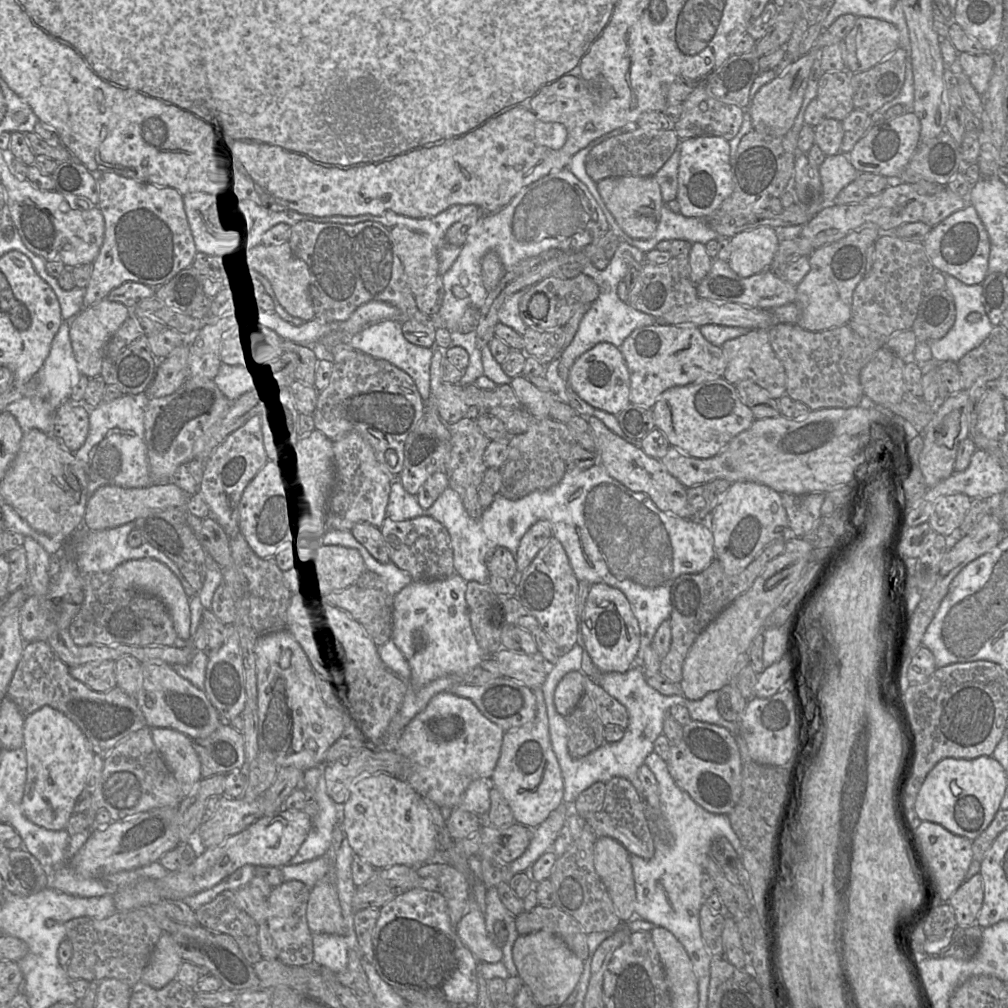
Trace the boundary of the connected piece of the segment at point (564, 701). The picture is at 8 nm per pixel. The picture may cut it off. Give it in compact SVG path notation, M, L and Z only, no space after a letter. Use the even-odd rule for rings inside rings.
M573 671L564 676L554 693L554 704L561 716L568 716L585 693L585 675Z

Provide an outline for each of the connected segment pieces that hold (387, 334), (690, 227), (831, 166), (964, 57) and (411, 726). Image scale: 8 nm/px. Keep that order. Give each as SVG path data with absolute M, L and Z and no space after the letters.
M382 320L369 324L349 339L349 343L356 350L378 359L383 359L406 372L425 402L430 396L430 364L433 355L432 348L421 347L405 339L401 323L397 320Z
M601 203L598 205L607 219L610 230L622 241L637 247L645 254L655 249L657 244L663 240L685 240L691 244L701 243L705 245L710 240L721 238L716 232L707 227L703 219L685 217L681 213L672 212L664 205L654 235L647 240L634 239L620 228L615 218L611 216L607 206L602 206Z
M843 153L826 156L818 167L818 172L823 186L825 207L834 205L838 193L858 177L858 172L848 161L847 154Z
M960 52L957 60L972 86L978 94L983 95L989 87L993 72L994 60L990 53L974 55Z
M452 691L436 694L427 706L404 728L393 749L409 762L406 781L423 798L428 798L441 809L457 808L468 786L477 779L492 778L500 757L505 731L485 717L474 702Z

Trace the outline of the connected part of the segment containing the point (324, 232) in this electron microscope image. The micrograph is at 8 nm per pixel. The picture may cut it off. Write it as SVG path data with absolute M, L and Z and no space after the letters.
M300 221L291 226L288 242L293 254L308 266L315 318L325 322L346 321L361 305L370 301L388 303L404 315L413 315L418 311L402 262L393 251L390 228L383 224L375 221L357 224Z

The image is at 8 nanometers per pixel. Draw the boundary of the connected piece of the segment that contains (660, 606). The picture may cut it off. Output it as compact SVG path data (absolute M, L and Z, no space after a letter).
M601 464L586 470L567 470L555 487L532 492L519 500L509 500L499 493L494 496L492 504L483 510L480 519L473 519L467 514L460 496L450 487L440 494L430 508L424 509L419 505L416 495L403 488L399 476L392 477L386 517L393 521L404 521L419 516L430 516L447 529L453 548L455 573L467 582L476 581L481 584L488 584L491 576L485 560L488 550L505 547L515 556L528 529L539 520L548 521L553 536L564 547L579 581L586 581L591 585L606 584L621 590L627 597L640 627L641 644L634 665L637 667L643 667L645 652L651 646L658 627L669 619L670 590L675 578L682 574L701 572L715 558L713 533L706 524L661 511L647 494L631 491L610 477Z

